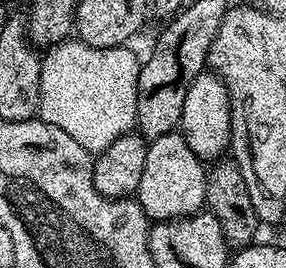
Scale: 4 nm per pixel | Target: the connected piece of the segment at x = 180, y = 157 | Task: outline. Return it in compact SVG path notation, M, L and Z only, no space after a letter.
M180 132L154 137L147 145L147 159L143 163L143 175L139 179L135 199L153 223L189 217L193 213L202 212L205 205L206 172L206 166L195 155L195 151L187 147Z

